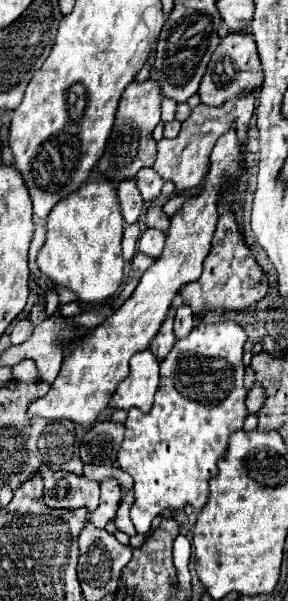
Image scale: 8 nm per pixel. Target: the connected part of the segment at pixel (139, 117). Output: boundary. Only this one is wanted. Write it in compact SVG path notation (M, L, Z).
M149 79L145 83L133 81L127 85L127 91L123 91L119 99L115 123L113 123L105 153L97 163L99 173L109 177L113 183L119 183L123 179L135 177L137 171L143 167L153 167L157 157L157 143L151 139L151 133L153 133L153 127L161 121L161 101L163 101L163 93L159 85Z

